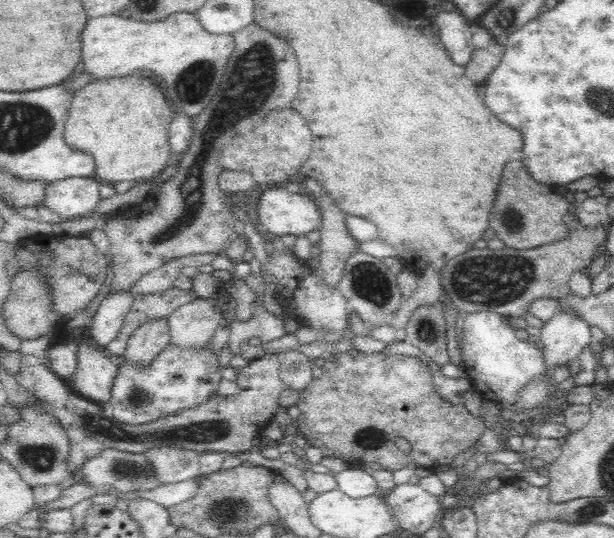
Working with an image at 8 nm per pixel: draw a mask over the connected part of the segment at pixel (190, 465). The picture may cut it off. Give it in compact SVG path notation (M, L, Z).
M169 445L143 453L151 463L157 480L162 484L187 481L201 475L198 451L184 451Z

